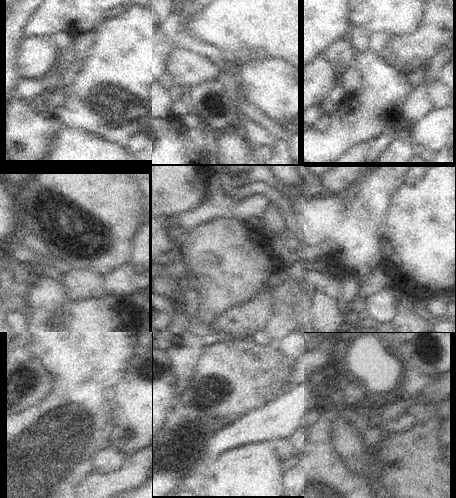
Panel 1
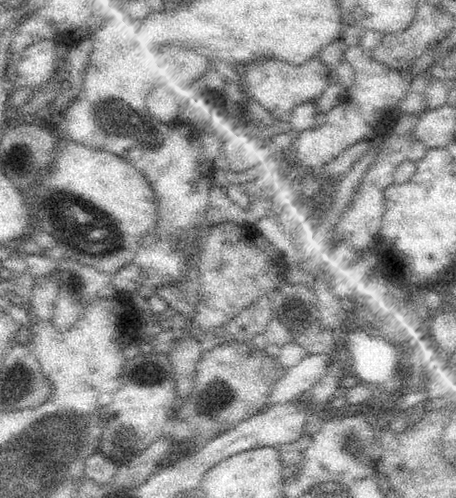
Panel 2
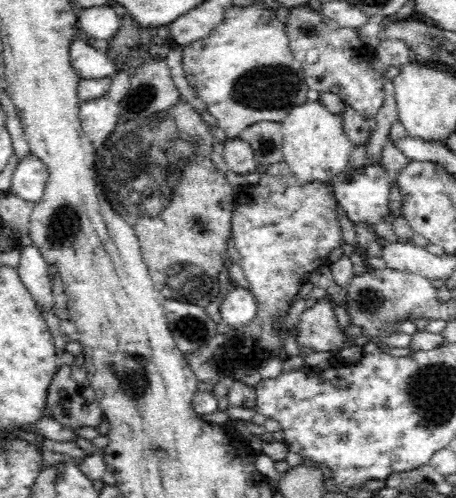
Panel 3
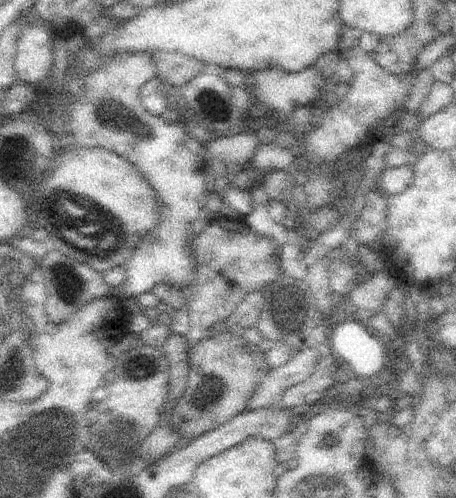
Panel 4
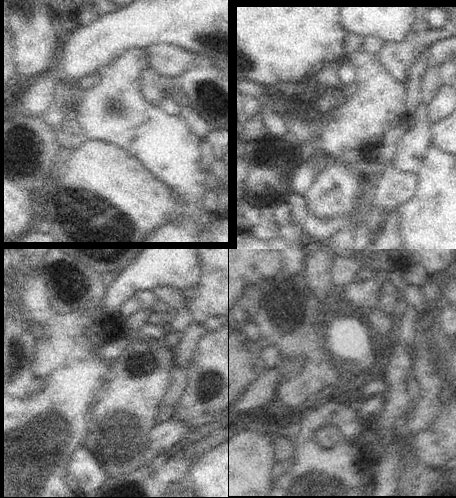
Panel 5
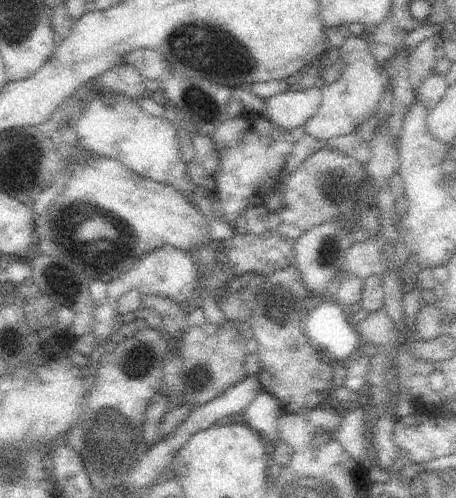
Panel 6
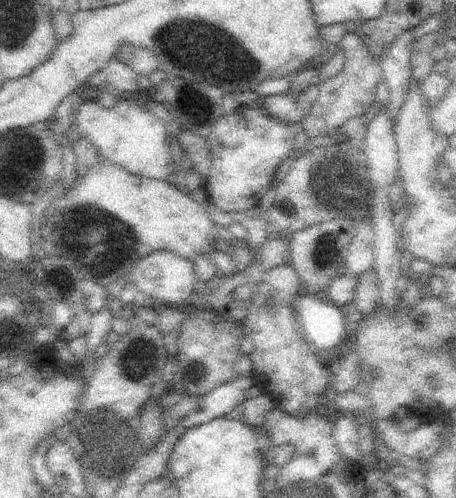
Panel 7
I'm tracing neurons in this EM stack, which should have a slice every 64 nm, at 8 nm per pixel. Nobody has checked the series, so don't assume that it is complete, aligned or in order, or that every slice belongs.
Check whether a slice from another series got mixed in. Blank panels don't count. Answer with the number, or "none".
3

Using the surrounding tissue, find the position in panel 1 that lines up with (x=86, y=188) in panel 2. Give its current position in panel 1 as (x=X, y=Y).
(x=79, y=192)

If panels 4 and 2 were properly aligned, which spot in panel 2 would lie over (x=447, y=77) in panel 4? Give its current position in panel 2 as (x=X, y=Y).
(x=443, y=73)

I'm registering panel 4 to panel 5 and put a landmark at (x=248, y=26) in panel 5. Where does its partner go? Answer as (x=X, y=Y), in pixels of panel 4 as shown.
(x=239, y=19)

